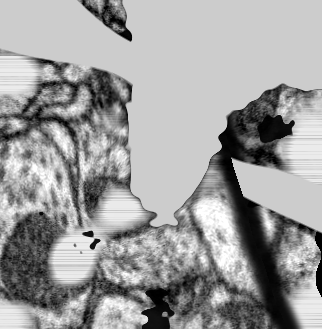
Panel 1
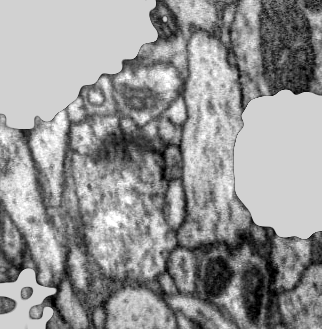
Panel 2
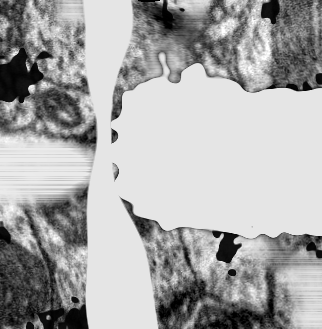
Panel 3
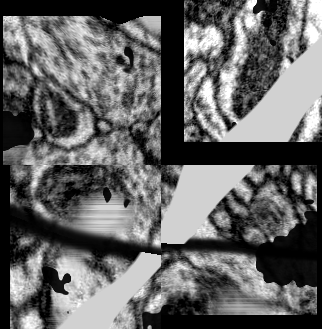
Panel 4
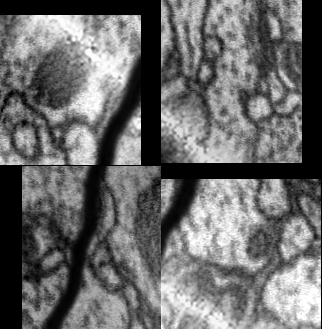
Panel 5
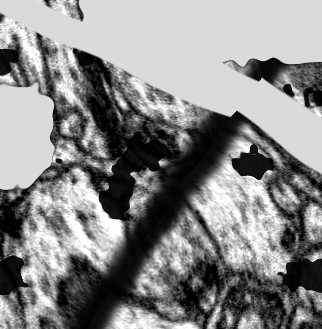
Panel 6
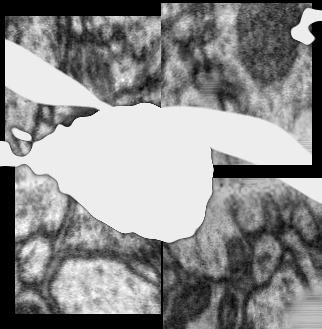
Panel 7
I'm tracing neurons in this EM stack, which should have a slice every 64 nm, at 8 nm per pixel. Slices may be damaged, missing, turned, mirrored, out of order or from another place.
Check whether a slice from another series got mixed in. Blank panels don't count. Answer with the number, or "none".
none

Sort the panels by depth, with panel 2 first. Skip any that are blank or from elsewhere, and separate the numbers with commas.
2, 7, 5, 6, 3, 1, 4

